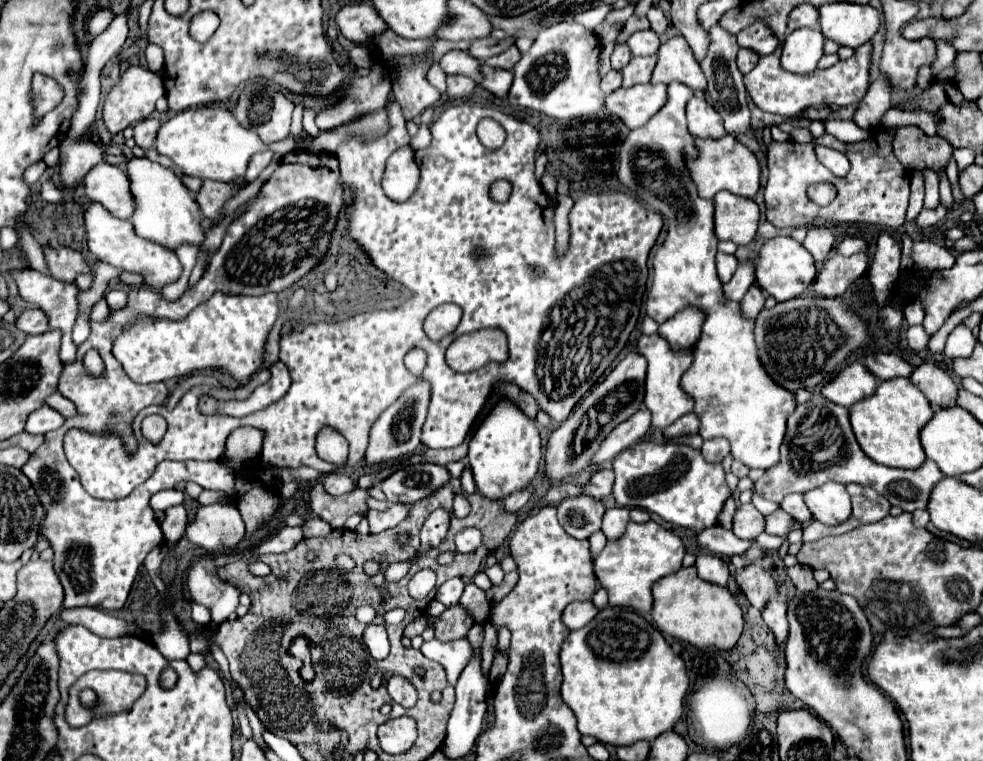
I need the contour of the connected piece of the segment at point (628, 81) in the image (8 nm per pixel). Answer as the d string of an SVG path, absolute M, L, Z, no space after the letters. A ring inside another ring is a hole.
M656 54L652 56L644 56L644 58L632 58L630 64L626 68L622 68L622 86L630 88L636 84L648 84L650 82L650 74L656 66Z

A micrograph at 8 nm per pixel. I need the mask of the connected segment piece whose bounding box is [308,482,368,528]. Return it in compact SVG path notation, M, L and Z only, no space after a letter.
M320 482L314 484L310 490L310 502L308 506L316 516L326 520L332 528L342 528L348 516L352 514L366 514L366 500L368 492L362 488L354 488L352 492L346 492L344 496L328 496L328 492L322 488Z

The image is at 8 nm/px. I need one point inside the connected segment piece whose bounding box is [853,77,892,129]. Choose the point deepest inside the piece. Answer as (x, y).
(877, 100)

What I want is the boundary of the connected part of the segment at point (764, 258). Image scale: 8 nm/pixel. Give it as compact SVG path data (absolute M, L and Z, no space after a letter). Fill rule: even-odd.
M778 236L768 240L756 258L756 282L762 290L766 290L770 296L774 296L778 302L802 296L806 288L816 278L816 264L812 260L812 254L794 238Z

